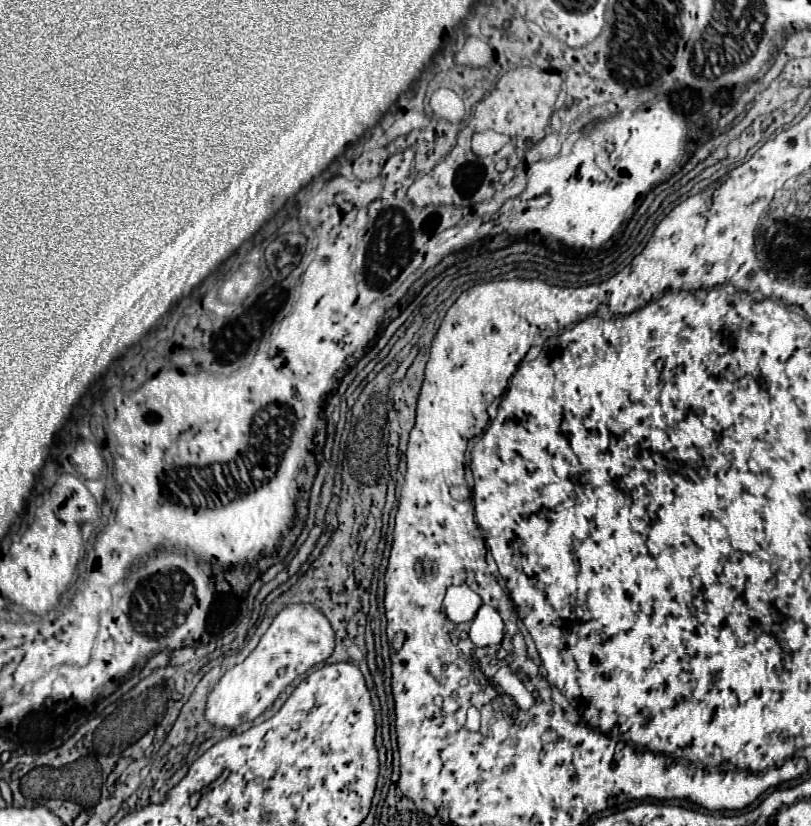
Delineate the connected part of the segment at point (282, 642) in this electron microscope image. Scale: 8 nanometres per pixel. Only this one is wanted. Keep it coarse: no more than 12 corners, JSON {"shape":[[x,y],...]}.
{"shape":[[287,604],[215,684],[207,720],[255,720],[333,654],[313,604]]}

